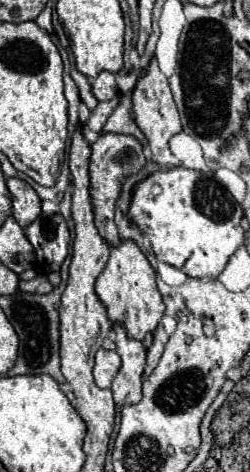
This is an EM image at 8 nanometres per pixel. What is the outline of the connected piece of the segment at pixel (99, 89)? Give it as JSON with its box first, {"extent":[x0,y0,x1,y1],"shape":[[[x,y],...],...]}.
{"extent":[91,73,117,101],"shape":[[[99,73],[97,79],[93,79],[91,83],[93,87],[93,95],[97,97],[97,101],[109,101],[117,95],[117,81],[115,81],[115,75],[113,73]]]}

